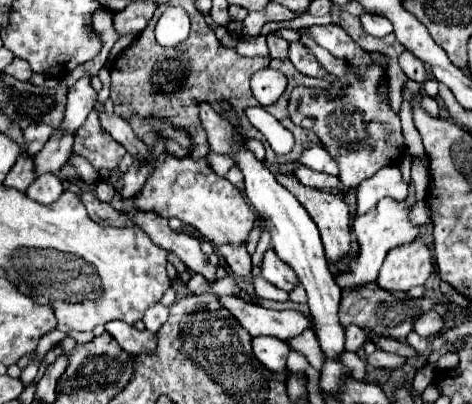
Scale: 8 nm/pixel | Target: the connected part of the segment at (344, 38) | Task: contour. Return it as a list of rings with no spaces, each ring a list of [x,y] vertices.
[[[329,24],[329,26],[311,26],[311,28],[303,28],[299,30],[301,34],[303,32],[309,32],[319,46],[327,48],[333,56],[337,58],[343,58],[347,60],[351,66],[363,66],[363,64],[375,64],[369,56],[367,50],[363,50],[359,44],[353,42],[353,38],[341,28],[341,26],[335,26],[335,24]]]

